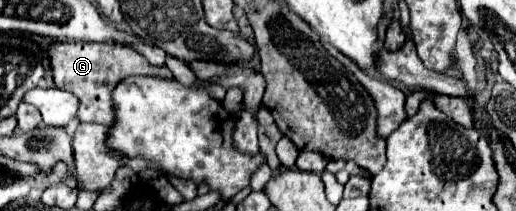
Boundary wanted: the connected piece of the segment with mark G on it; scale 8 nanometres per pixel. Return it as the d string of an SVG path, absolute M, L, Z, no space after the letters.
M55 42L47 54L51 58L55 86L61 90L73 92L81 100L81 106L77 112L77 118L81 122L111 124L111 120L113 120L111 92L119 80L123 80L131 74L149 74L149 76L161 76L161 78L173 76L167 66L159 68L159 66L147 64L147 60L143 60L143 56L139 56L139 52L135 52L131 48L123 48L123 46L113 46L113 44Z

